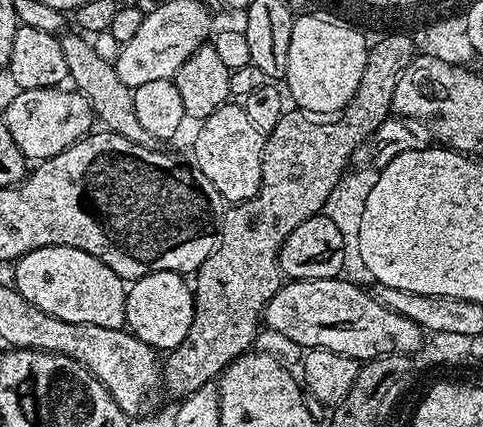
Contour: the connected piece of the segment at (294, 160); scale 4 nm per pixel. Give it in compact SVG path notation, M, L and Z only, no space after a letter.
M385 35L379 42L369 47L364 76L360 76L360 84L348 100L343 110L333 116L318 117L307 114L297 108L283 113L280 124L265 135L262 143L262 183L260 192L247 202L240 202L229 207L230 210L221 215L220 233L214 244L214 251L200 264L193 275L194 319L192 328L188 328L188 336L184 336L184 344L169 351L160 362L160 382L174 400L187 398L196 388L211 385L241 354L247 353L254 345L260 323L263 321L263 310L277 290L283 286L284 275L278 266L278 252L282 242L304 220L317 218L322 213L329 193L336 188L351 165L350 157L367 141L373 139L374 133L384 124L384 120L392 114L392 96L404 68L413 57L410 54L410 42L400 36Z

